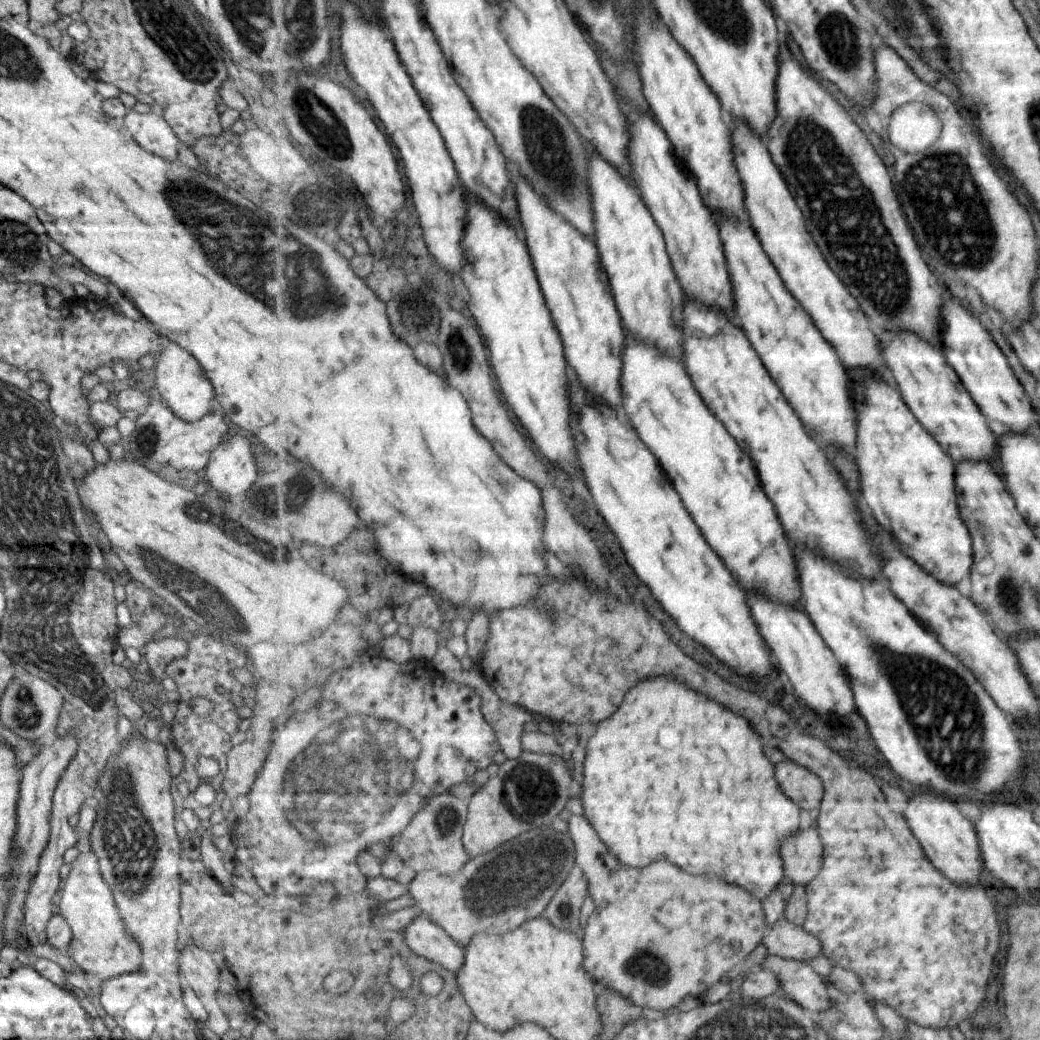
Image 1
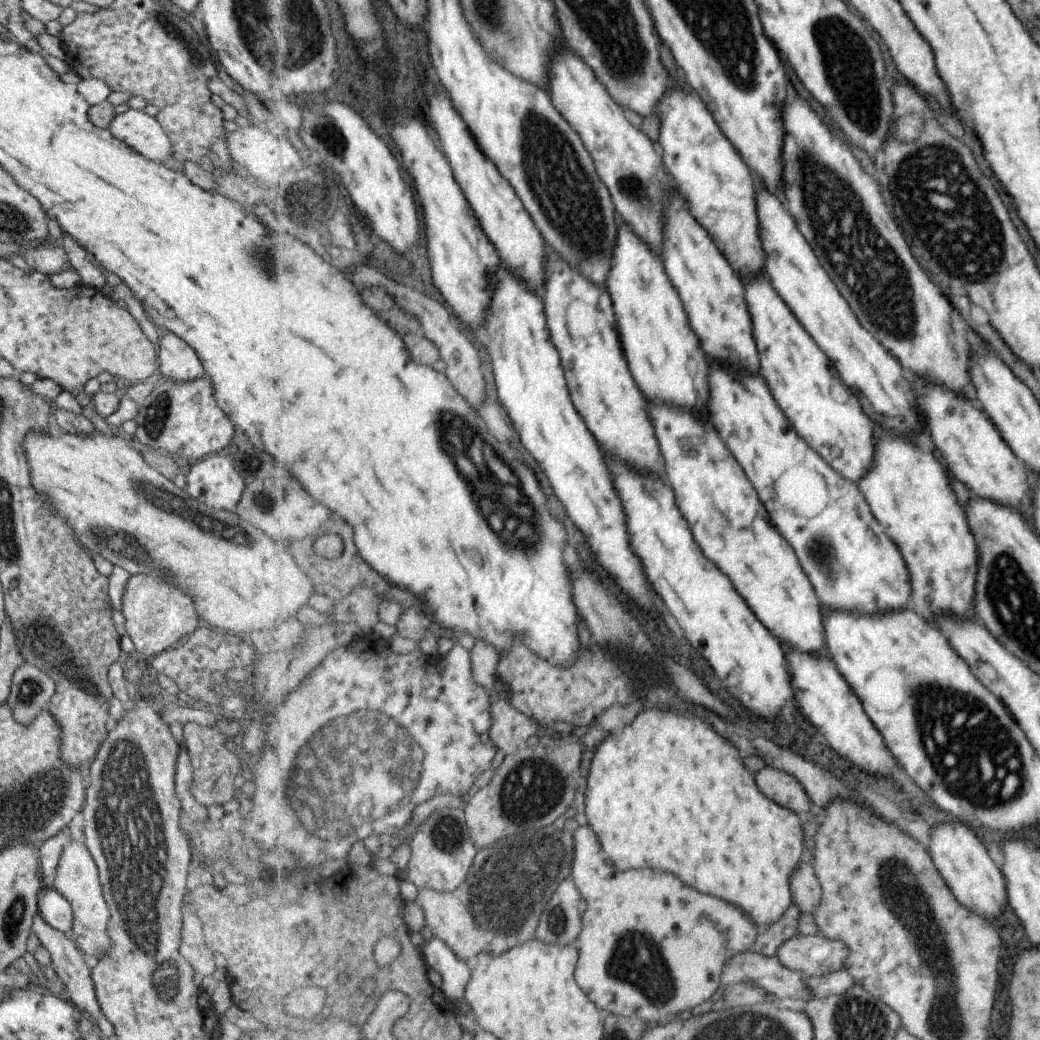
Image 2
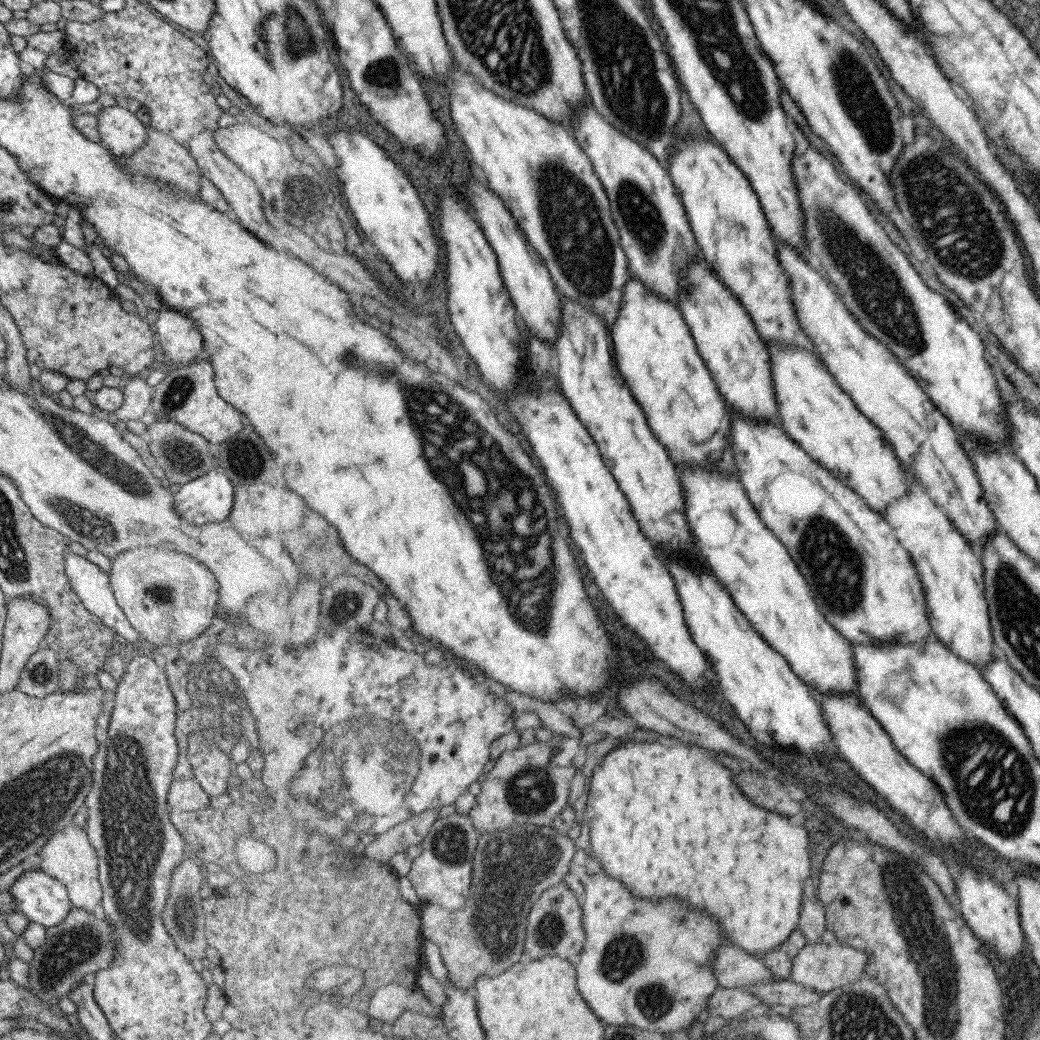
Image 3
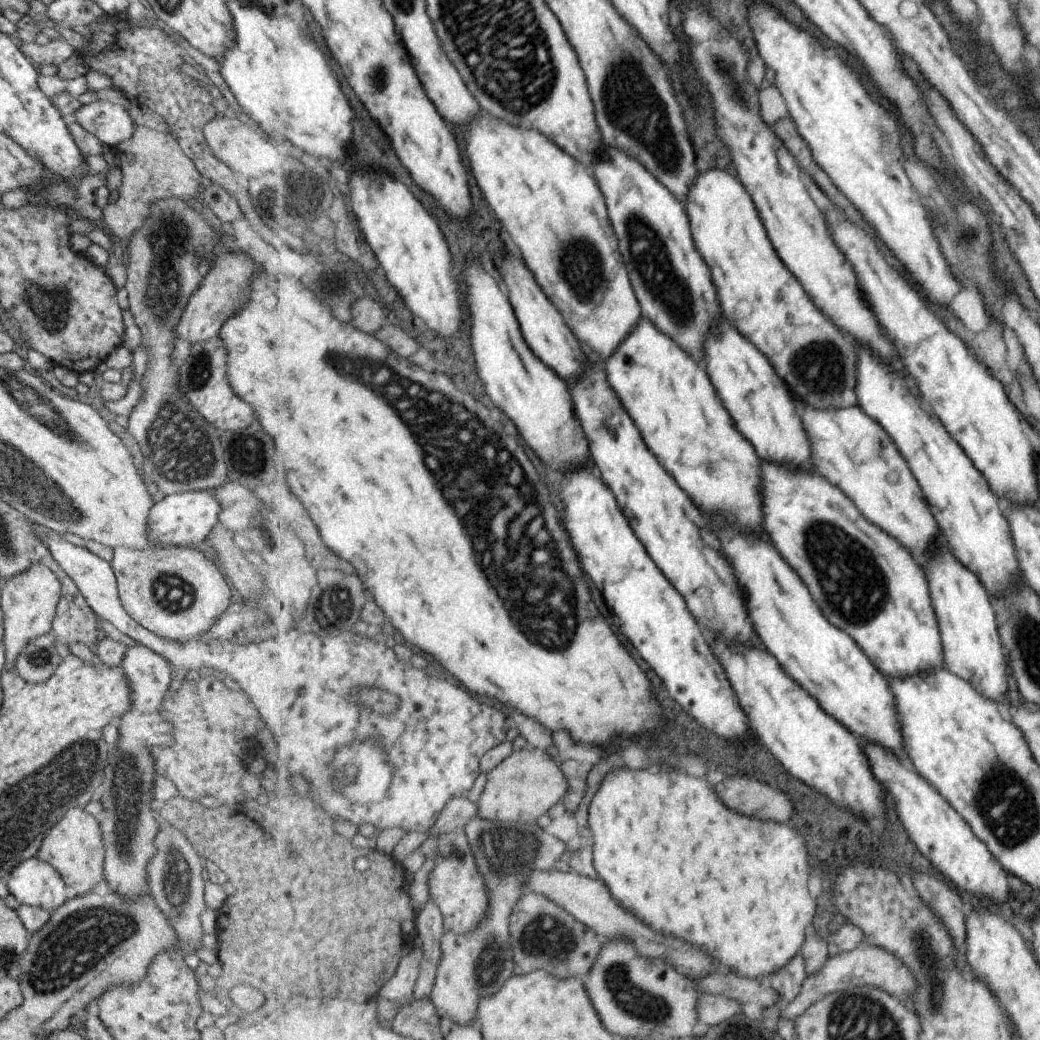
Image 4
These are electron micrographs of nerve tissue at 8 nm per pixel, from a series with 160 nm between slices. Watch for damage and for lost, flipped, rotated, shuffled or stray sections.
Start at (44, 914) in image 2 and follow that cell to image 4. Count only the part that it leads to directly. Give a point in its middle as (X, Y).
(35, 883)

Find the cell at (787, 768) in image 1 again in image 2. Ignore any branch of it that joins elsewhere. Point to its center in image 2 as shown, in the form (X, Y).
(787, 789)

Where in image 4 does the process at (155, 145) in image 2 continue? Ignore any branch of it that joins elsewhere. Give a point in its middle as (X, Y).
(110, 123)

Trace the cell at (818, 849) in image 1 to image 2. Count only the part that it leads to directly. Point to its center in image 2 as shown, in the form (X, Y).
(807, 892)

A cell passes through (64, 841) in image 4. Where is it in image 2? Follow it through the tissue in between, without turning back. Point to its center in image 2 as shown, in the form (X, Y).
(77, 880)

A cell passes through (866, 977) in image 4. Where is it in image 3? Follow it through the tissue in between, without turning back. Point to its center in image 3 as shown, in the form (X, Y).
(826, 967)

